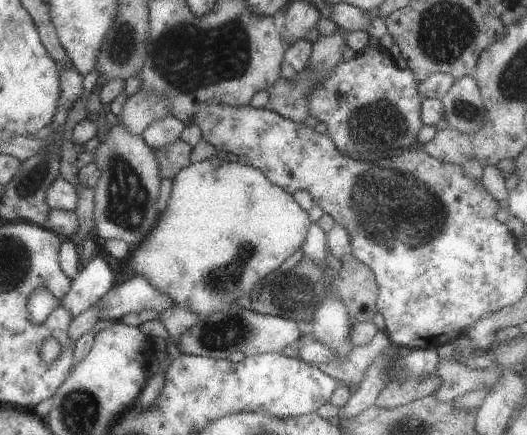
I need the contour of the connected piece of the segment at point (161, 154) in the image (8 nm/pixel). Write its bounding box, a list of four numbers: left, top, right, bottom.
[152,138,192,179]

